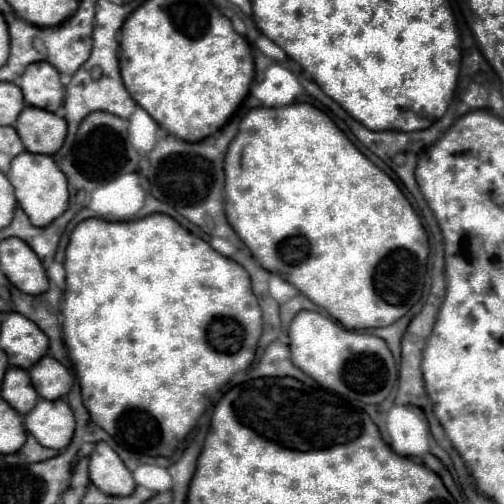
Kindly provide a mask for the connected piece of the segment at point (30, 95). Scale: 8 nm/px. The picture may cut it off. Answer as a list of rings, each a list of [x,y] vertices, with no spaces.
[[[48,62],[30,64],[20,76],[20,88],[30,106],[48,112],[56,112],[62,106],[64,86],[60,82],[58,70]]]

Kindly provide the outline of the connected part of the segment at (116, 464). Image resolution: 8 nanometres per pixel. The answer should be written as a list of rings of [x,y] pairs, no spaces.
[[[98,442],[90,454],[90,482],[110,496],[130,496],[136,488],[130,470],[106,442]]]

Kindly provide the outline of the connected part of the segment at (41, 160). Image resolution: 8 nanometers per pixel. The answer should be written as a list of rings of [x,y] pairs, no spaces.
[[[22,152],[12,160],[6,176],[14,188],[18,206],[28,214],[30,222],[36,228],[50,226],[68,208],[68,182],[66,182],[66,176],[62,174],[62,170],[52,160],[52,156]]]

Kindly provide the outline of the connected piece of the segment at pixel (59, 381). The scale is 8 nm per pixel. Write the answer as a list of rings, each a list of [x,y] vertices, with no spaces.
[[[44,356],[40,362],[36,362],[36,366],[32,366],[30,378],[36,392],[48,400],[64,398],[72,386],[70,372],[52,356]]]

